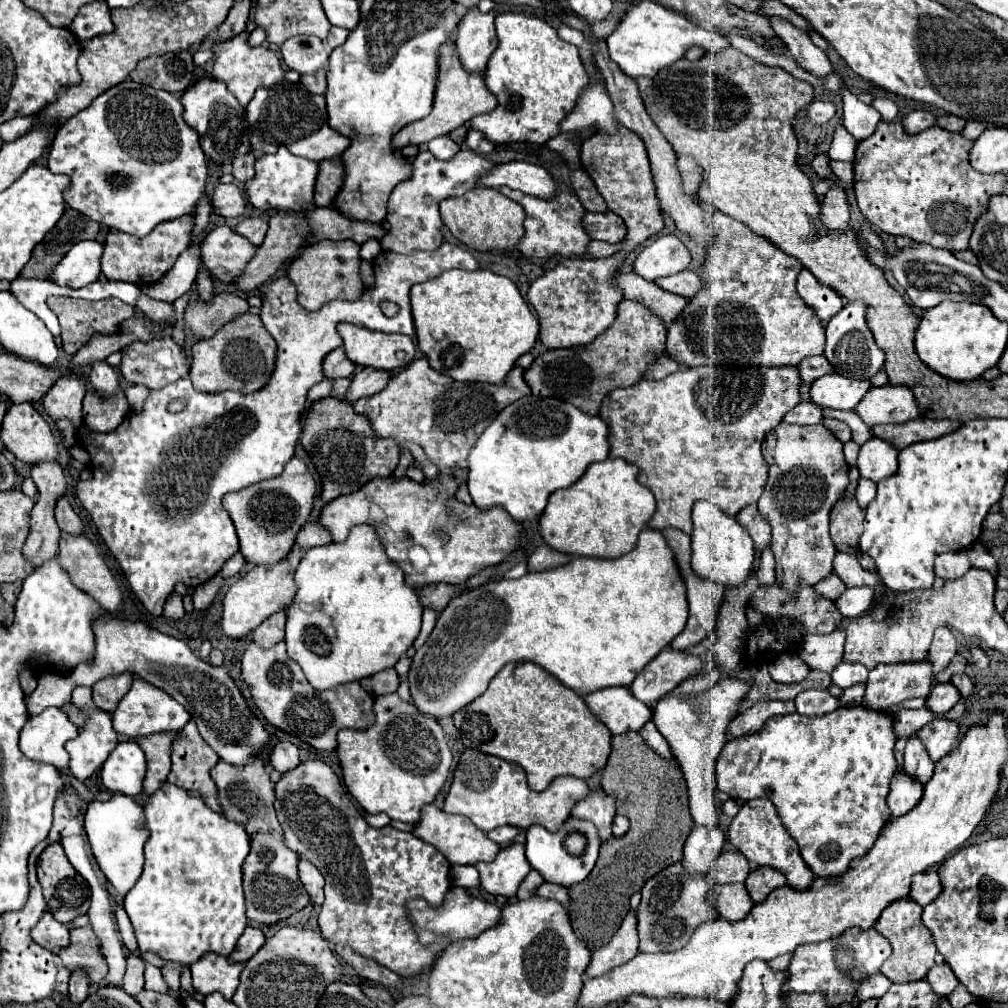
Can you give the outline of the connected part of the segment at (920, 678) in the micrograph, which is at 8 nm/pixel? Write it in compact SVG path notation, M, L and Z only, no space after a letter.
M880 664L870 670L864 694L864 706L872 710L886 710L908 698L928 696L932 686L930 664Z

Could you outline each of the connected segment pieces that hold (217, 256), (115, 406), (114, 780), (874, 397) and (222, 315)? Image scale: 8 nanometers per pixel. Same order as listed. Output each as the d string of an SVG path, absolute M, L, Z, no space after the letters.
M220 226L202 240L200 258L202 266L208 268L212 276L222 282L234 282L242 274L246 262L250 262L254 252L256 246L252 248L246 238L240 238L228 226Z
M88 390L84 396L84 422L96 432L116 430L128 412L130 406L124 390L116 398L100 398L94 390Z
M120 742L102 766L100 778L110 792L122 792L126 796L142 796L146 804L148 796L142 790L146 774L146 758L136 742Z
M882 386L872 388L856 406L864 424L904 424L918 418L918 408L912 390L906 386Z
M230 292L216 294L214 300L208 304L196 300L190 304L190 308L186 308L184 320L198 338L212 338L232 316L236 316L238 310L234 302L246 302L246 300Z

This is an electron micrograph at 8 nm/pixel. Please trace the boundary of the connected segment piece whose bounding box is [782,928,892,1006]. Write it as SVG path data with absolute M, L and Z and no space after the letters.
M844 930L840 938L830 938L828 942L816 942L808 946L798 946L792 962L788 966L790 980L784 984L784 994L794 992L824 992L830 1006L838 1006L842 1002L854 1002L854 982L866 978L880 970L882 962L890 956L890 944L874 930Z

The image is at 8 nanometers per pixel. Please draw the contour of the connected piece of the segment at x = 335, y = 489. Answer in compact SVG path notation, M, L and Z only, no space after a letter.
M326 396L312 402L304 416L300 444L308 452L320 482L324 502L330 502L342 494L350 494L376 476L390 476L400 458L400 446L394 438L376 438L368 418L356 414L352 404L336 396Z

